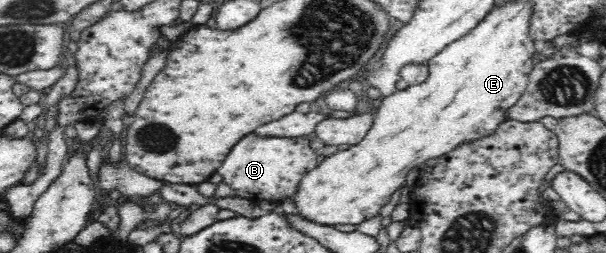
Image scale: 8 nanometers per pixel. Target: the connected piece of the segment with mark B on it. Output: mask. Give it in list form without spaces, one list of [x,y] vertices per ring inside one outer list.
[[[253,132],[232,147],[216,173],[222,175],[222,181],[233,189],[234,195],[257,203],[261,200],[277,203],[279,199],[297,193],[304,175],[318,166],[317,157],[304,136],[281,137]]]

